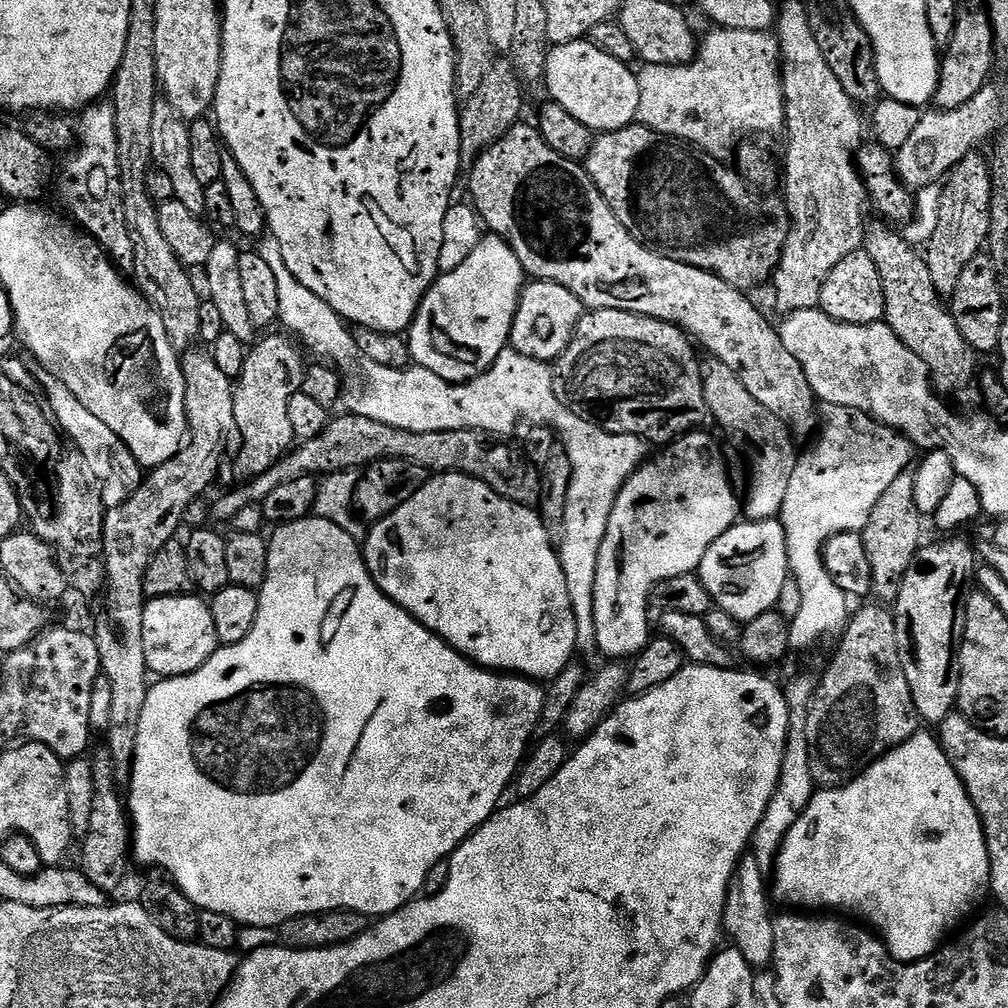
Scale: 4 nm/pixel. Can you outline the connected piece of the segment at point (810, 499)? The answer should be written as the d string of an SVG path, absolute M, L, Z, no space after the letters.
M837 404L827 405L822 412L822 427L819 429L820 441L797 459L790 486L786 490L786 502L778 517L784 525L786 546L788 547L788 566L794 577L794 588L800 591L800 613L790 620L792 642L798 649L812 648L827 636L839 637L848 626L850 619L850 597L836 585L834 578L824 565L824 546L830 538L843 532L863 533L871 520L871 514L888 490L890 484L909 469L912 445L902 434L883 426L874 418L862 412L853 412Z

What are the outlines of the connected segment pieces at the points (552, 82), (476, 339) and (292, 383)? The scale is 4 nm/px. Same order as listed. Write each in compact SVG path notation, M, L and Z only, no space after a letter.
M591 39L575 40L569 44L555 45L548 53L548 65L544 71L543 83L548 84L548 92L555 103L562 106L569 114L574 114L582 126L592 129L593 133L613 132L625 128L636 120L638 110L638 76L629 65L618 62L618 58L610 58L610 54L602 51Z
M485 235L474 246L474 254L458 266L458 270L450 270L436 278L435 284L420 303L420 309L412 319L412 327L406 333L408 349L413 361L426 370L434 370L438 378L449 380L451 384L465 384L475 376L481 376L495 360L500 352L509 347L512 335L512 323L520 305L520 293L524 290L526 273L522 262L514 254L514 250L501 236Z
M268 336L264 341L261 339L251 349L253 352L240 372L240 380L238 376L234 384L234 418L238 440L239 436L241 440L236 464L244 478L260 476L270 470L288 455L294 444L290 426L290 398L303 389L306 363L305 353L298 347L297 341L284 336Z

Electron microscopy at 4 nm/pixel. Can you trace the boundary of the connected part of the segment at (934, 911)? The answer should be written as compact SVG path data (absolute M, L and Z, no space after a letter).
M917 730L905 744L899 744L898 747L885 752L869 768L864 769L855 778L849 779L852 780L849 784L844 784L841 788L828 788L825 792L817 791L804 813L798 818L798 822L790 830L790 834L784 839L784 845L780 848L774 869L776 900L778 898L784 904L793 904L796 907L793 909L796 910L833 908L836 911L833 913L836 914L853 912L856 916L865 916L869 920L867 923L883 940L889 954L904 964L914 964L917 960L924 960L937 951L957 931L955 928L963 922L964 916L970 915L983 902L984 895L986 897L989 895L994 875L992 857L988 854L988 840L984 837L984 826L980 822L980 815L976 813L976 807L972 805L972 799L968 797L964 783L958 778L954 766L948 761L948 755L940 747L939 739L933 733L931 736L924 731L928 730Z

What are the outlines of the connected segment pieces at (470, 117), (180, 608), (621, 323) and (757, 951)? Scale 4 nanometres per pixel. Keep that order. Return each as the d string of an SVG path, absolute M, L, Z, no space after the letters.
M493 63L490 74L486 74L486 82L478 86L473 96L467 97L460 114L460 162L471 166L486 149L498 142L515 124L521 123L520 111L524 108L524 92L522 81L516 75L511 63Z
M192 595L153 596L144 605L142 646L148 671L157 672L157 677L171 678L196 672L216 653L218 641L209 601Z
M605 308L588 310L585 311L583 318L578 322L576 335L573 336L570 346L560 355L559 360L555 361L554 390L556 391L556 397L561 400L565 408L569 408L574 414L578 414L578 418L582 418L591 424L596 424L602 430L613 432L614 434L625 432L631 436L638 436L649 445L665 444L664 446L668 446L679 440L681 436L697 431L703 425L700 423L703 422L704 416L706 420L709 415L708 403L704 397L702 360L696 357L695 351L697 352L697 349L694 347L688 333L682 328L677 328L674 324L666 323L665 320L655 320L649 316L639 316L633 312L623 312L622 310L606 310Z
M748 852L740 860L728 887L727 904L724 907L724 932L733 939L749 965L755 969L769 967L775 959L776 939L774 938L774 914L770 912L770 890L766 888L766 873L758 864L756 855Z

